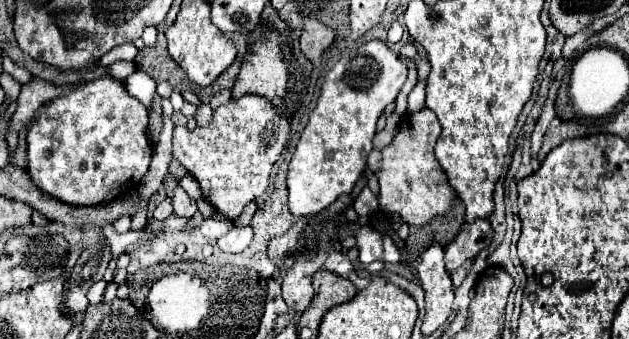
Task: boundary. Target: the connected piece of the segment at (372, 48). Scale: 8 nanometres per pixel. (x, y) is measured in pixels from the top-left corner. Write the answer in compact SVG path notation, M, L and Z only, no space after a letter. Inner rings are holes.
M381 40L365 42L329 70L321 86L319 102L309 114L309 122L301 132L289 162L289 208L295 216L317 214L335 202L337 196L353 190L367 166L375 124L385 106L397 98L405 80L407 62L399 60L399 56Z

